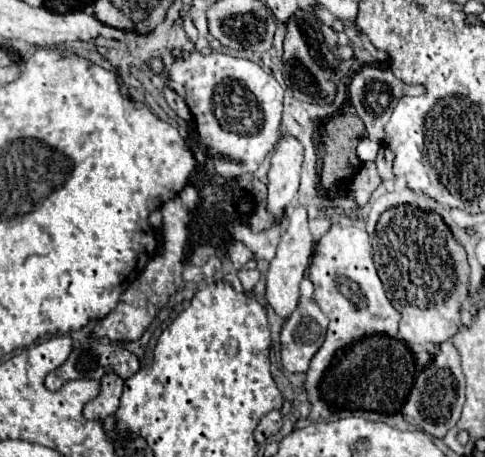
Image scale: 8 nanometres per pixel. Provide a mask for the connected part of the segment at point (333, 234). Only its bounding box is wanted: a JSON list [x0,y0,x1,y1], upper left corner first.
[304,221,400,391]

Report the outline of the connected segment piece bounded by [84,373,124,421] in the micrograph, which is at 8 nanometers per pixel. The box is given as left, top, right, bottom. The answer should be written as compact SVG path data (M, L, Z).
M116 373L104 375L100 381L100 395L96 399L92 399L90 403L86 403L84 417L102 421L108 415L114 415L120 405L122 387L124 387L124 381Z

